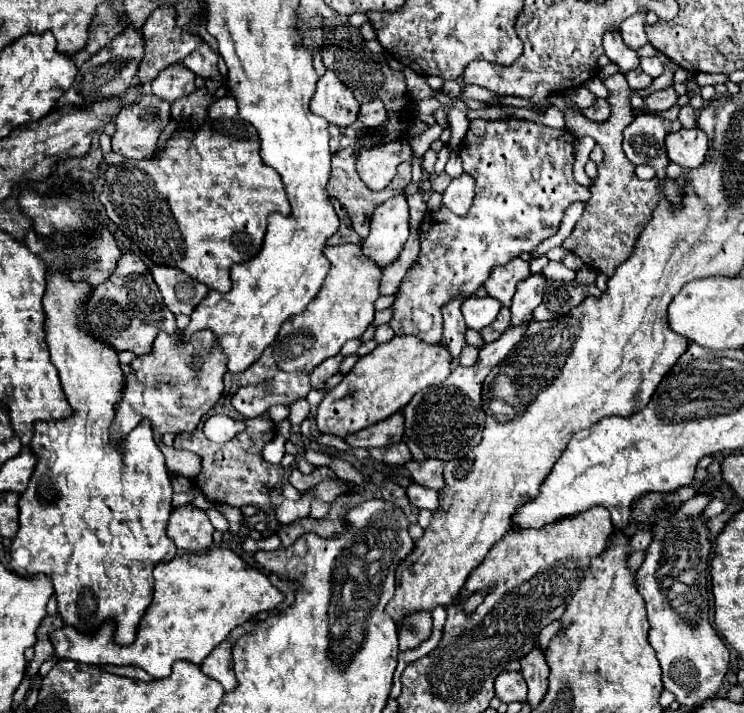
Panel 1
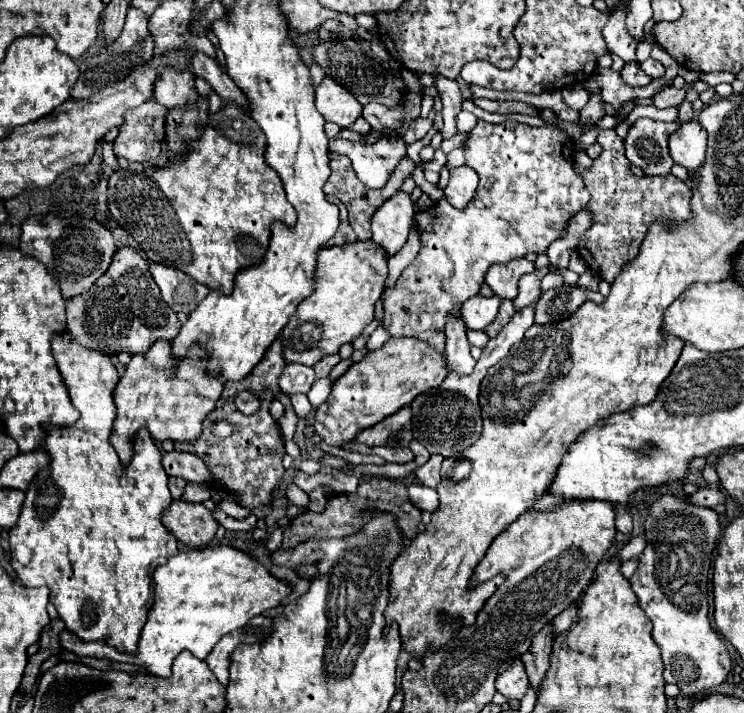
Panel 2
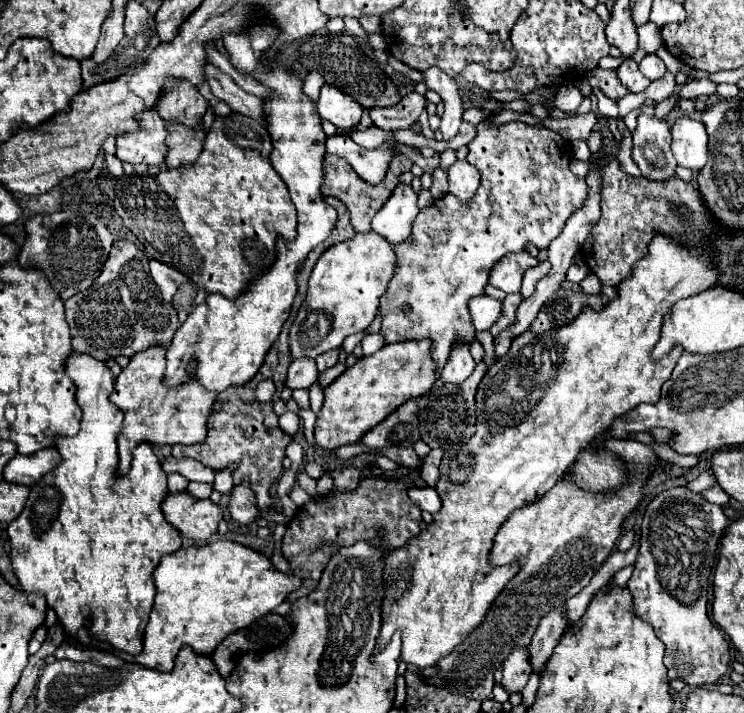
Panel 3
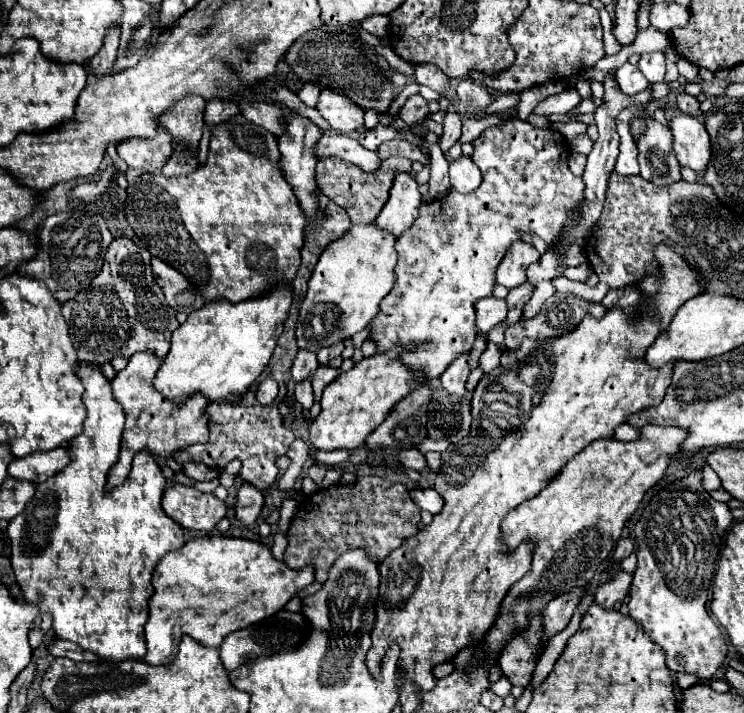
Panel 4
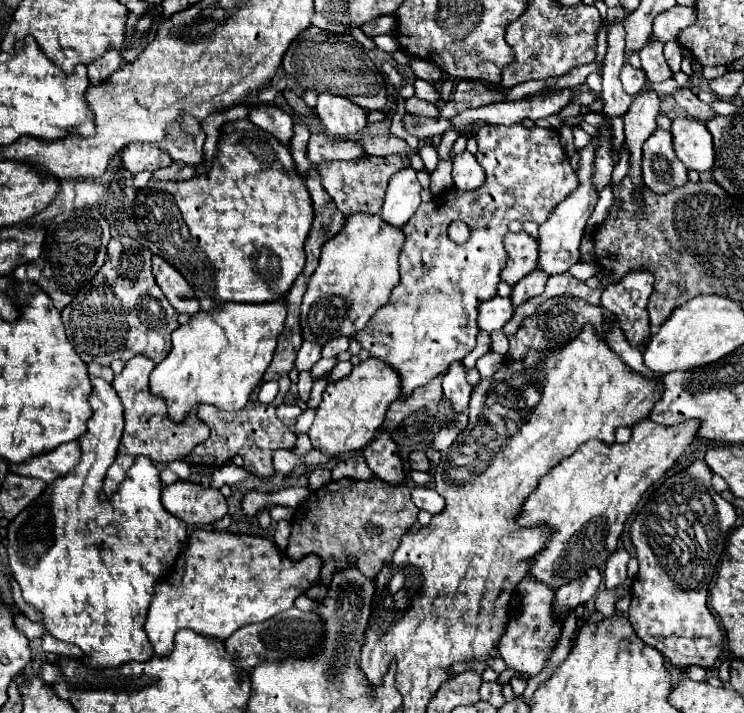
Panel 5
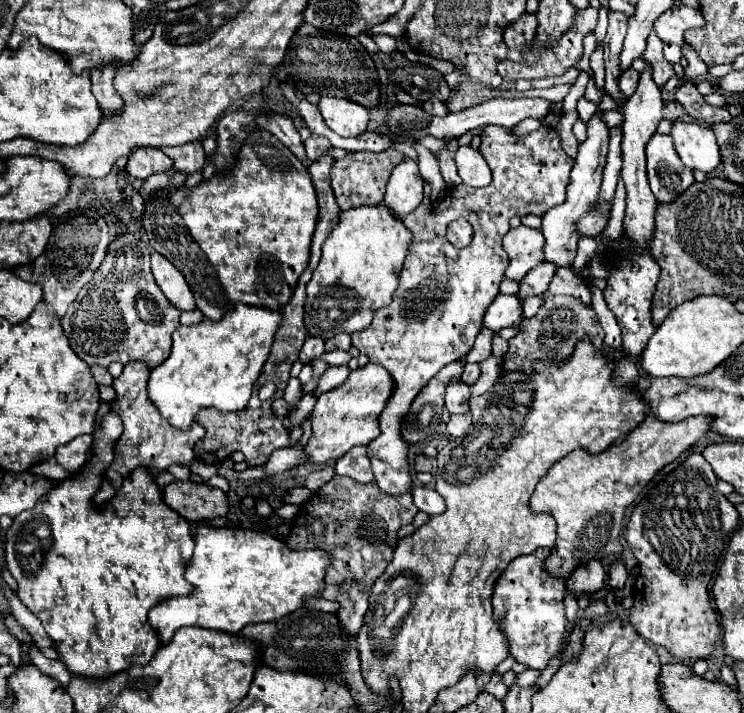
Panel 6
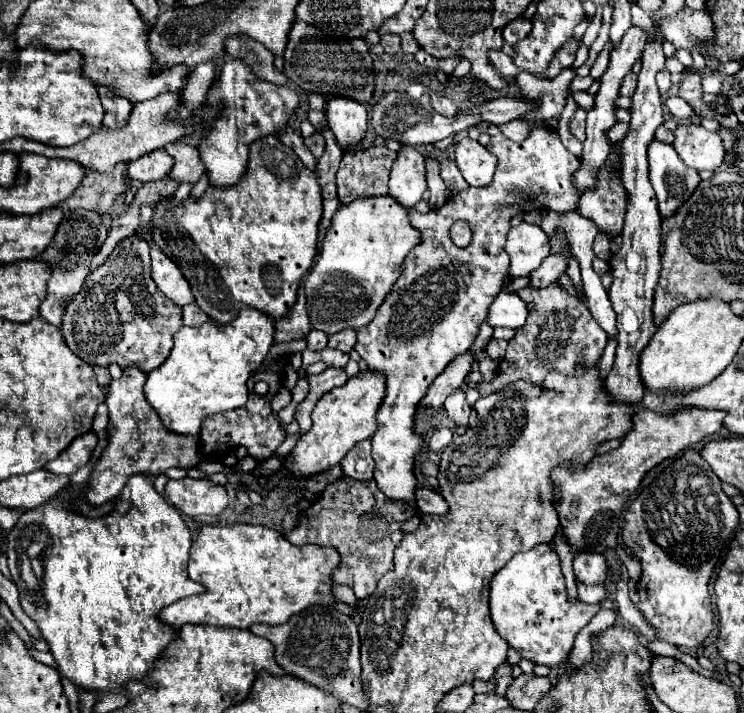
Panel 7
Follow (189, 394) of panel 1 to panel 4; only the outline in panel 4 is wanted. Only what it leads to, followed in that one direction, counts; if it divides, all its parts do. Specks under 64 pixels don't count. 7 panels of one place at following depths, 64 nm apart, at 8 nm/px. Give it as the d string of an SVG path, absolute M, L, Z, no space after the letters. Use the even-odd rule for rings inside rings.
M142 352L136 354L128 360L128 366L116 374L116 378L112 380L112 390L116 400L122 404L124 412L126 412L126 428L122 434L122 442L128 448L122 448L122 452L126 452L124 456L120 456L118 464L112 468L110 478L106 488L112 490L122 482L122 478L126 476L126 466L128 462L132 462L130 454L136 454L138 450L146 450L154 456L160 458L172 458L174 452L184 450L192 444L202 444L208 442L208 422L206 418L202 418L208 400L204 400L204 396L194 396L192 400L188 400L188 404L184 404L184 408L172 408L172 402L166 400L160 392L156 392L152 388L152 380L156 376L156 370L160 368L160 360L156 360L150 352ZM124 436L138 436L138 438L124 438ZM128 442L128 444L126 444Z

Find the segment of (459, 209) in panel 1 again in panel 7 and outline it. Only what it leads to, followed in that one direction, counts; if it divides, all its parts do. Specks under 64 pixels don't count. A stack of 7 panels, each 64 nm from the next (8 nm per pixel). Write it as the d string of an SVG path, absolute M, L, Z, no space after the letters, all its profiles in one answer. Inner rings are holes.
M464 138L456 144L456 164L470 186L488 186L498 166L498 158L480 142Z

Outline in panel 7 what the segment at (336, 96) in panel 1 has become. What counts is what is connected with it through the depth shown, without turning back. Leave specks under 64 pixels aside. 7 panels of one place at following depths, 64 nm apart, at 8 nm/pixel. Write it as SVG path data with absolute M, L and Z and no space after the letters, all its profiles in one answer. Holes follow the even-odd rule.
M334 98L326 102L326 112L328 126L334 132L338 146L344 150L356 148L366 138L368 112L364 104L348 98Z

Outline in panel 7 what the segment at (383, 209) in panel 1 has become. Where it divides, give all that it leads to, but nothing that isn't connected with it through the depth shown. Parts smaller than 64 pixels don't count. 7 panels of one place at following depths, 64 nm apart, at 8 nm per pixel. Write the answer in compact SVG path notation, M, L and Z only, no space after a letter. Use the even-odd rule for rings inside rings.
M402 146L390 170L390 196L412 208L426 190L426 156L414 146Z

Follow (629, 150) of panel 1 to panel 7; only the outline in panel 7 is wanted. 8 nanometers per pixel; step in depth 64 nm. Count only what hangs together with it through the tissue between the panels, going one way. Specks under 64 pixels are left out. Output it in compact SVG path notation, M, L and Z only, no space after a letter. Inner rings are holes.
M660 140L650 142L648 164L660 216L670 218L676 214L680 204L684 204L694 194L694 190L702 182L700 174L680 160L674 146Z

